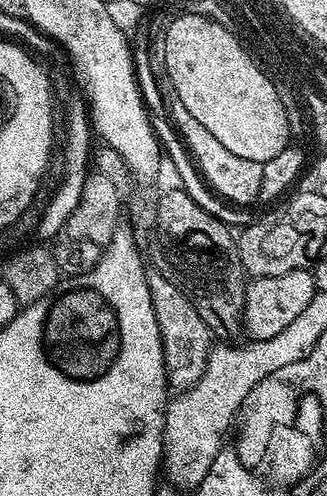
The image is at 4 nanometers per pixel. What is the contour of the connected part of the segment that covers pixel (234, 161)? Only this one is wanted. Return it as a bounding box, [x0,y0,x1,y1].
[168,90,263,205]

